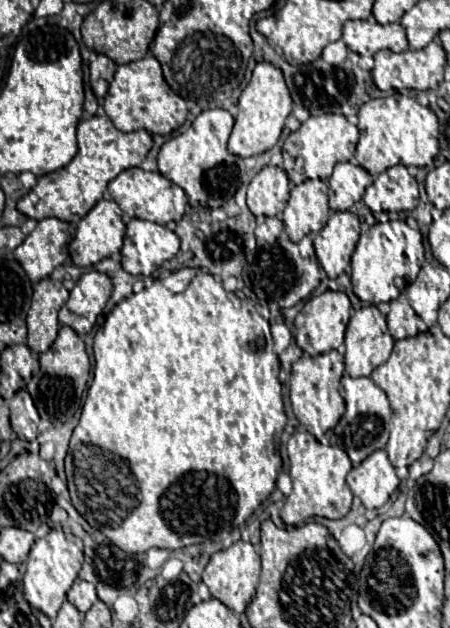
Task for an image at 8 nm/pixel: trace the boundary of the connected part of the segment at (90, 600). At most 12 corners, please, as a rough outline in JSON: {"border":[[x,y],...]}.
{"border":[[76,580],[68,602],[86,612],[98,600],[90,582]]}

